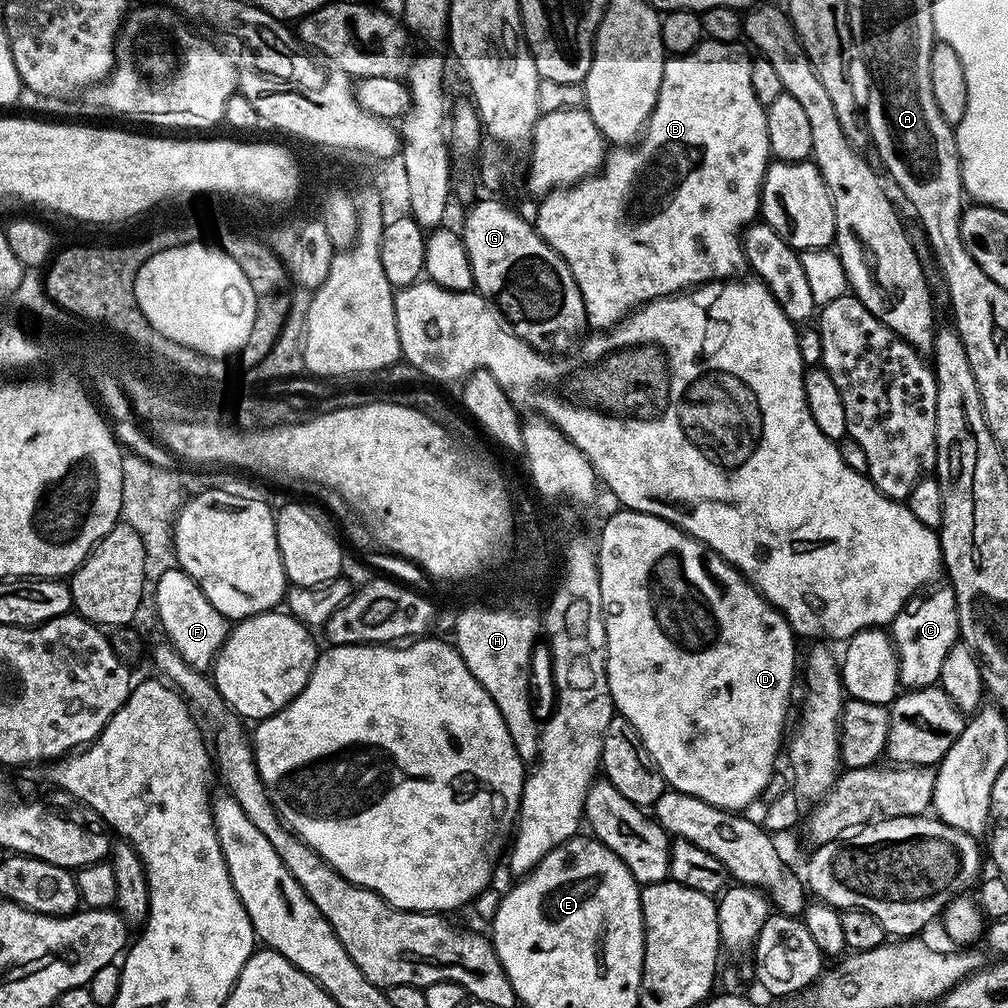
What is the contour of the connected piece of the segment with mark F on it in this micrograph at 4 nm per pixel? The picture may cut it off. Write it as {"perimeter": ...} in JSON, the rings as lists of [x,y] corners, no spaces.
{"perimeter":[[[180,567],[166,570],[155,580],[156,616],[164,627],[167,643],[178,650],[180,657],[191,668],[208,670],[213,660],[220,653],[220,647],[228,637],[230,621],[223,616],[213,604],[208,601],[206,594],[196,585],[194,578],[187,576]]]}

